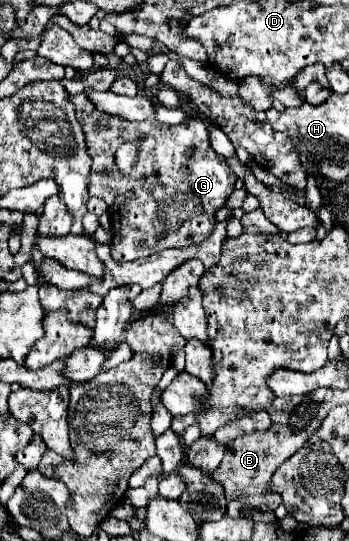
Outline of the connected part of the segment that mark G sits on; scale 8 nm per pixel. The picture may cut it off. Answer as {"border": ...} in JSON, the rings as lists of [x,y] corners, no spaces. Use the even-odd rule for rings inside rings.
{"border":[[[85,94],[69,96],[75,104],[75,112],[79,118],[79,124],[83,124],[83,132],[87,136],[87,152],[91,154],[91,174],[89,174],[89,196],[103,198],[109,216],[111,216],[111,232],[113,232],[113,246],[111,256],[117,262],[131,262],[139,260],[151,254],[157,254],[165,248],[183,248],[185,244],[199,244],[205,238],[205,232],[211,228],[211,222],[215,220],[215,212],[225,206],[227,194],[233,192],[233,184],[237,176],[233,170],[223,162],[219,154],[211,150],[209,138],[207,138],[207,122],[201,122],[203,118],[191,116],[181,124],[159,124],[155,120],[151,122],[129,122],[119,116],[101,114],[95,110],[95,106],[89,102]],[[135,142],[139,146],[137,162],[133,166],[131,174],[121,174],[115,164],[115,150],[125,144]]]}

